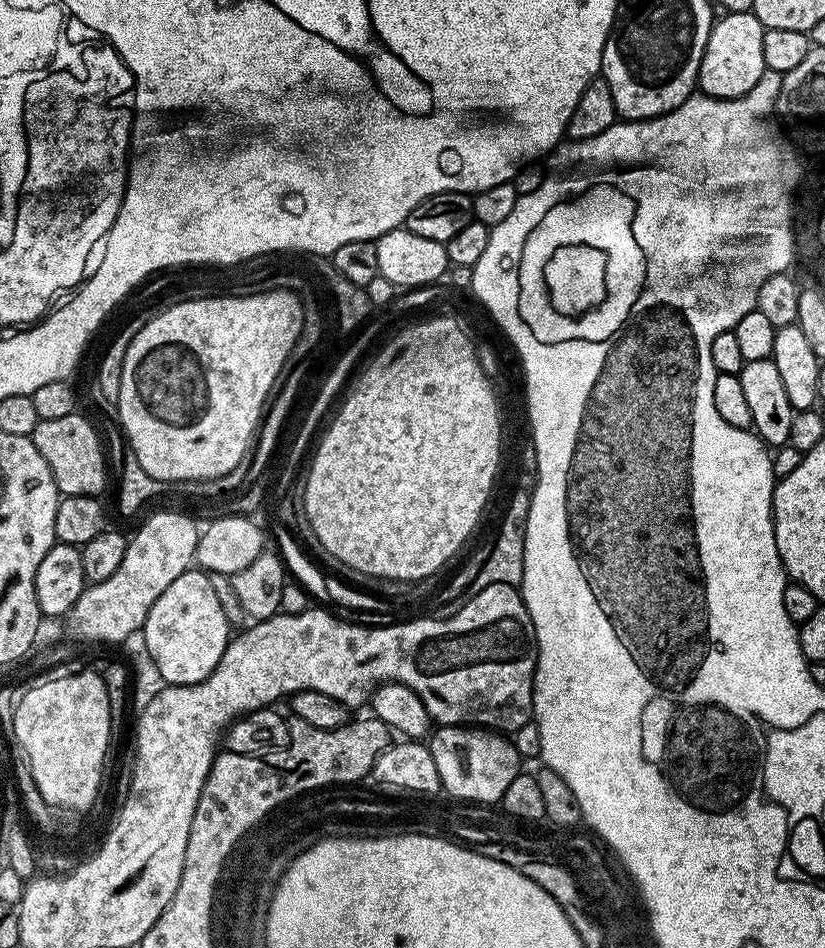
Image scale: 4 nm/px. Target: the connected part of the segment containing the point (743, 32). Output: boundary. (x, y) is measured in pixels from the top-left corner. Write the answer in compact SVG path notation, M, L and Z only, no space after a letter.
M752 11L723 13L724 17L713 23L706 50L702 54L702 66L698 88L703 95L719 100L733 100L750 90L765 76L762 58L762 34L765 27Z

